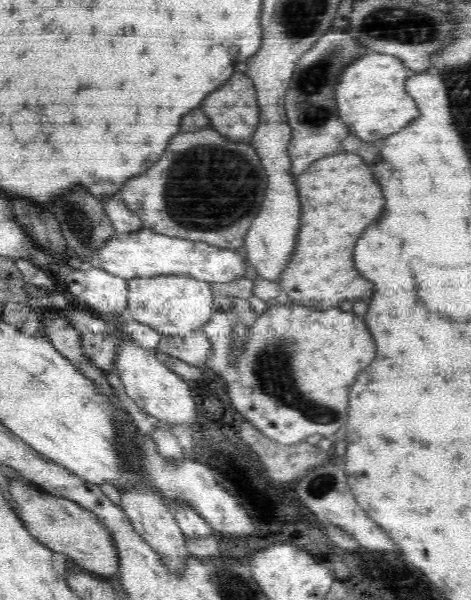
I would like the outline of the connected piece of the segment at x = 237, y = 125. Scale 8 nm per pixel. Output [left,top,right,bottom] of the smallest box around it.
[201,72,259,143]

